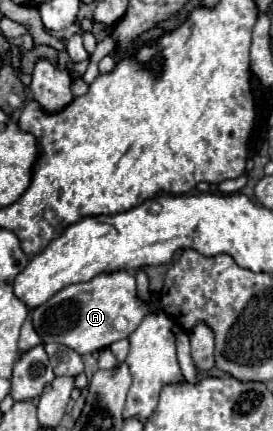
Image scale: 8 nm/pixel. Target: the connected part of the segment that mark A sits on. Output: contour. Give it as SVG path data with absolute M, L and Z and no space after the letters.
M119 270L113 274L99 274L89 282L71 284L49 298L43 306L33 310L33 326L41 336L43 344L59 342L73 348L79 354L93 354L103 348L109 348L115 340L127 338L159 302L151 296L151 302L145 304L137 300L135 276L131 272Z

